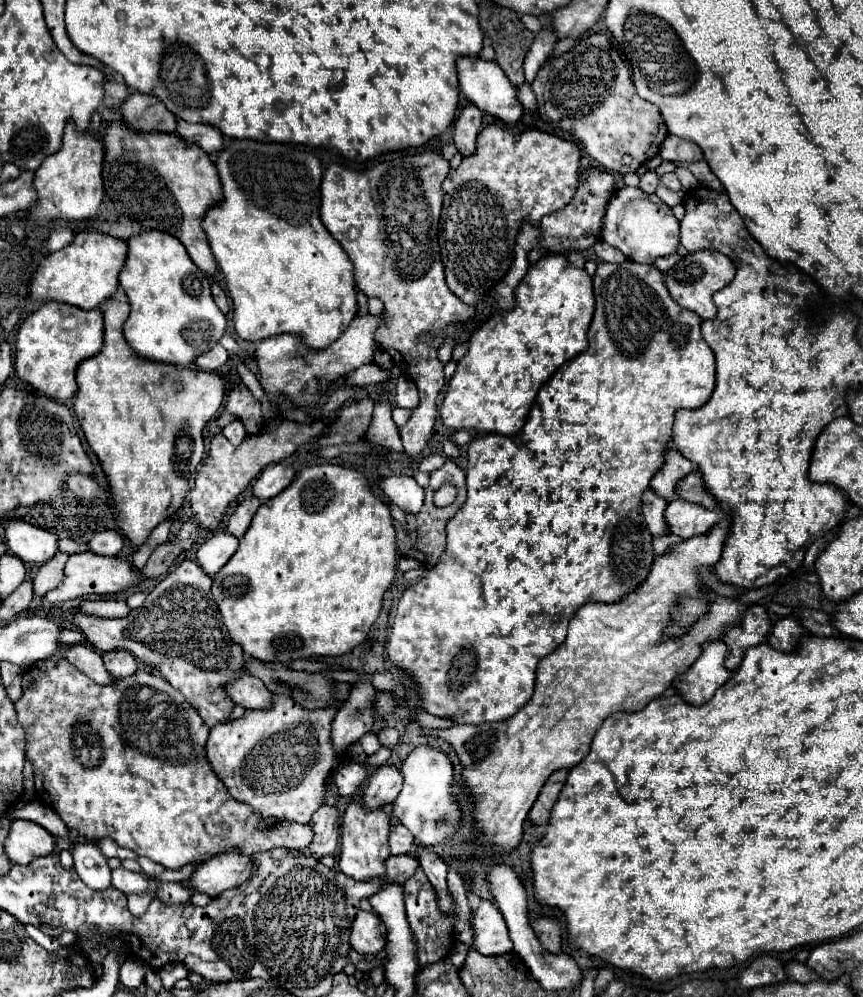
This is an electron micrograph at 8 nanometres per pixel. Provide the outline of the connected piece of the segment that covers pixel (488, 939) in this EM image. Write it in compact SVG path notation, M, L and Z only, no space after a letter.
M481 900L481 904L473 910L473 944L471 948L483 956L499 956L513 952L513 944L505 926L505 920L499 908L489 902Z

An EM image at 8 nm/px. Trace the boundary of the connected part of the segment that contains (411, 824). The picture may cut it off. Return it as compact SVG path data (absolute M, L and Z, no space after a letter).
M429 746L415 748L407 760L401 764L401 776L403 776L403 788L393 802L391 814L405 824L415 840L419 840L425 846L437 846L449 838L453 838L457 826L459 826L459 808L455 798L451 796L451 782L453 782L453 766L449 758L433 750Z

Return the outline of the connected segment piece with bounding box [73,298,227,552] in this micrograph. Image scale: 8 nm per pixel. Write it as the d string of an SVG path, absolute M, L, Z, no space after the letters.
M109 298L105 308L105 346L103 350L83 360L77 368L79 392L75 396L75 416L95 452L109 482L109 506L113 506L115 522L123 536L131 542L131 552L137 552L157 528L157 524L171 520L185 504L197 466L205 456L203 428L217 414L223 404L227 382L217 374L207 374L193 368L159 364L137 356L137 352L123 338L123 324L129 316L129 304Z

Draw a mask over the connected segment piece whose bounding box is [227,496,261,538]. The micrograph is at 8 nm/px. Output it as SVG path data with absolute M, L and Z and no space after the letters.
M255 496L245 498L245 500L235 508L235 512L231 514L231 518L229 518L229 522L227 522L227 530L229 530L235 538L241 538L241 536L247 532L247 528L249 528L249 524L251 524L251 518L253 518L253 514L257 512L259 506L261 506L261 500L259 500L259 498L255 498Z

